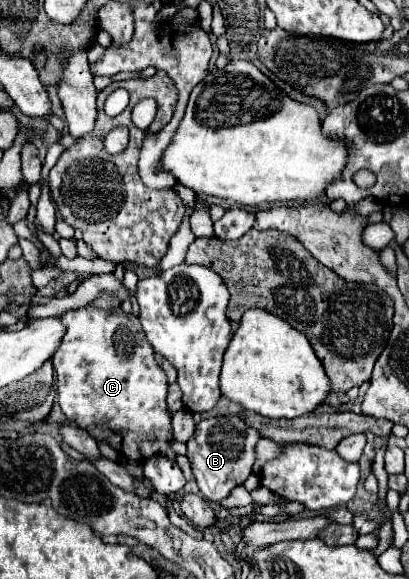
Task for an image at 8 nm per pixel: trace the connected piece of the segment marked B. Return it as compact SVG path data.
M235 415L209 417L197 423L195 435L187 441L187 457L191 461L195 481L205 499L219 503L231 493L233 487L243 485L243 481L251 475L257 441L259 433L255 433L255 429L245 425L245 421Z

